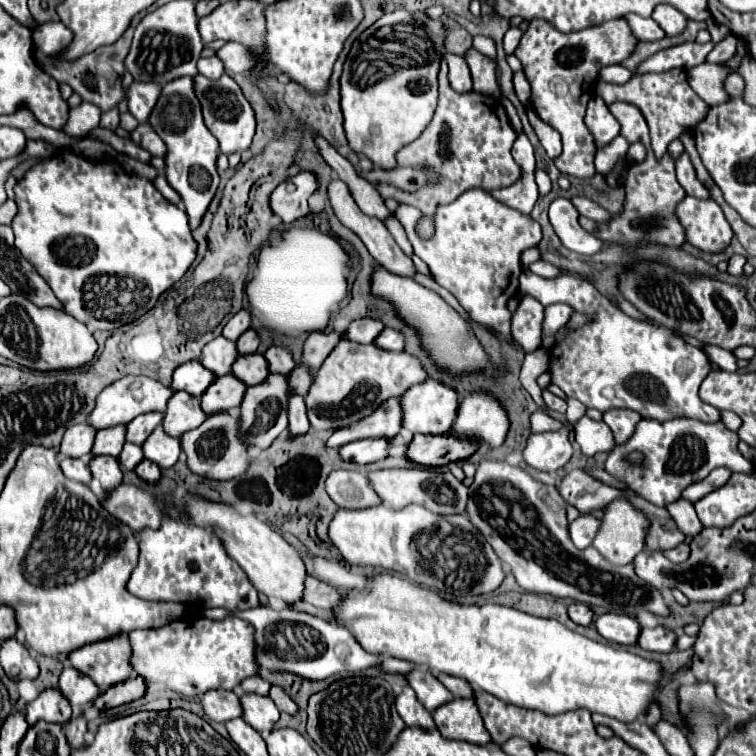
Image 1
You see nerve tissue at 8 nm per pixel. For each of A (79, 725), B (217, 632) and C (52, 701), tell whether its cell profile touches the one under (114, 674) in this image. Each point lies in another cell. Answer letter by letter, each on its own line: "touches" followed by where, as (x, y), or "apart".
A: apart
B: touches (129, 655)
C: apart

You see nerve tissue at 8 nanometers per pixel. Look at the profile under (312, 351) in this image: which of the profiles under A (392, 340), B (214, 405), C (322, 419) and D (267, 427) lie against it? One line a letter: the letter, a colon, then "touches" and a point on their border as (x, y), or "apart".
A: apart
B: apart
C: touches (328, 355)
D: apart

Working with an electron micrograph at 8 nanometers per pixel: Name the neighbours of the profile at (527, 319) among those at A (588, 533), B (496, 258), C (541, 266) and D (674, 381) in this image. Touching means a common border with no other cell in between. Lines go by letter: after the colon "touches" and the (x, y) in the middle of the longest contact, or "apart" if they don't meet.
A: apart
B: touches (513, 336)
C: apart
D: touches (536, 299)

